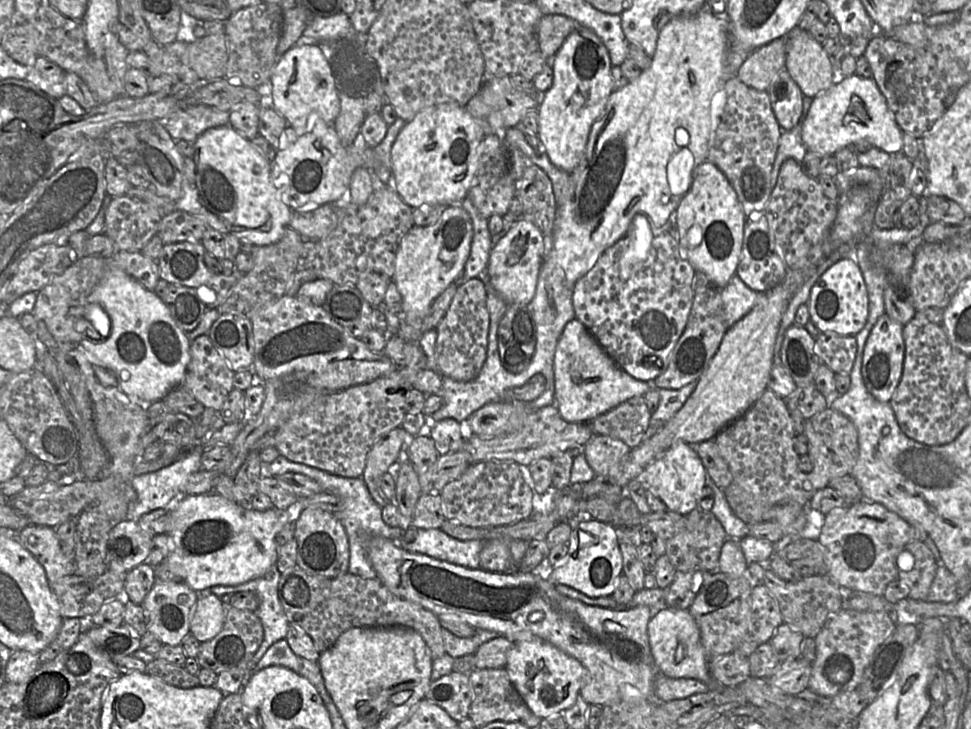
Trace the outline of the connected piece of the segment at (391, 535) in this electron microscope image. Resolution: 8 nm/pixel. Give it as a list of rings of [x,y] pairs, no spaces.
[[[281,455],[269,465],[263,464],[262,477],[276,477],[285,473],[305,475],[317,482],[323,492],[335,494],[339,498],[339,510],[334,514],[344,526],[349,540],[350,558],[348,572],[365,579],[376,578],[377,573],[368,556],[369,541],[373,537],[381,536],[394,542],[399,542],[405,530],[400,526],[390,527],[384,523],[382,507],[374,501],[362,477],[347,478],[333,475],[314,467],[292,462]]]

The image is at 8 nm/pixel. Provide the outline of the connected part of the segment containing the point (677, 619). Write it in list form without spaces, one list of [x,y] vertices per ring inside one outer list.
[[[664,608],[655,612],[647,627],[649,644],[659,673],[672,678],[710,682],[709,661],[701,643],[700,630],[688,610]]]

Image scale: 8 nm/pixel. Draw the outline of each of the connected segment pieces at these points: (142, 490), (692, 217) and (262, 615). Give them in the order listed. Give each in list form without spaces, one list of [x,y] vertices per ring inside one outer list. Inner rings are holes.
[[[196,445],[189,451],[185,451],[182,457],[169,466],[163,467],[160,470],[135,475],[131,479],[131,486],[136,492],[136,500],[129,503],[126,520],[138,521],[139,518],[153,510],[167,508],[171,510],[172,505],[180,500],[183,495],[183,485],[188,477],[201,469],[202,454],[206,452]]]
[[[708,160],[698,168],[689,192],[676,212],[676,233],[681,255],[695,271],[703,272],[718,289],[725,287],[736,274],[741,254],[746,216],[737,194],[726,176]]]
[[[275,563],[264,576],[257,579],[239,585],[218,585],[209,588],[209,592],[218,597],[250,591],[259,599],[259,606],[253,613],[262,624],[264,636],[259,648],[248,662],[246,671],[252,671],[267,649],[286,637],[289,622],[278,597],[280,577],[281,573]]]

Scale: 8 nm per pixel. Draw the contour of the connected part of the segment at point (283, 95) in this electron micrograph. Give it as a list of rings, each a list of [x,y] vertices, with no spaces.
[[[296,43],[279,57],[272,71],[273,108],[282,115],[297,134],[306,135],[318,119],[334,124],[340,112],[340,99],[329,54],[321,44]]]

